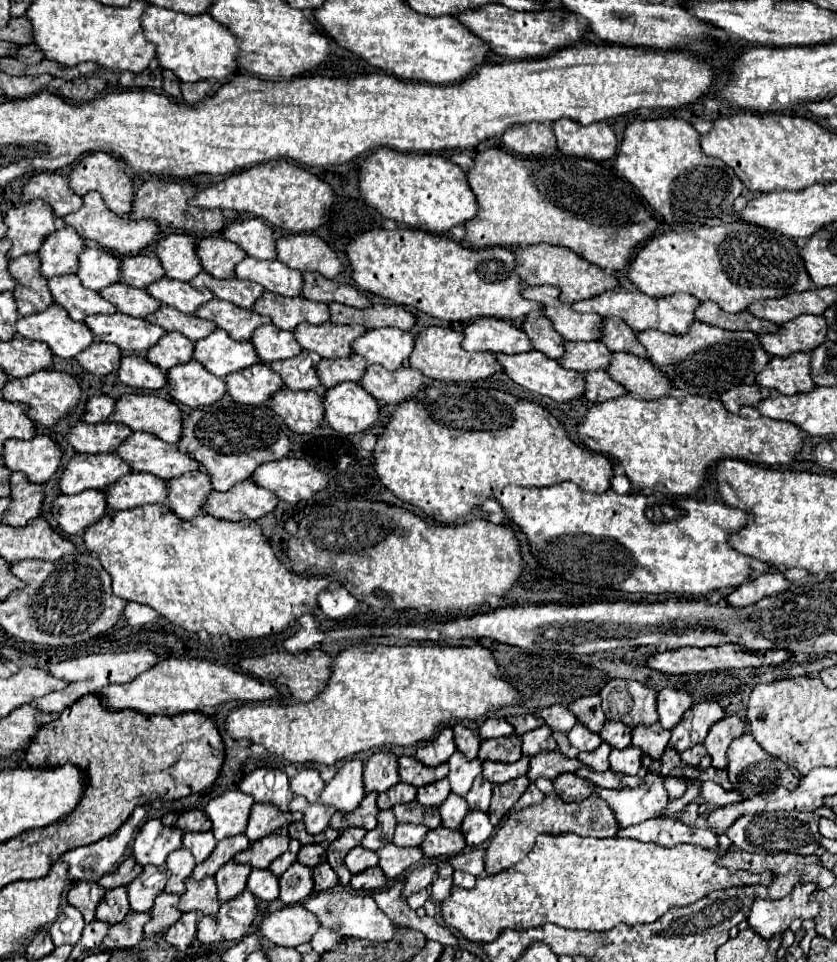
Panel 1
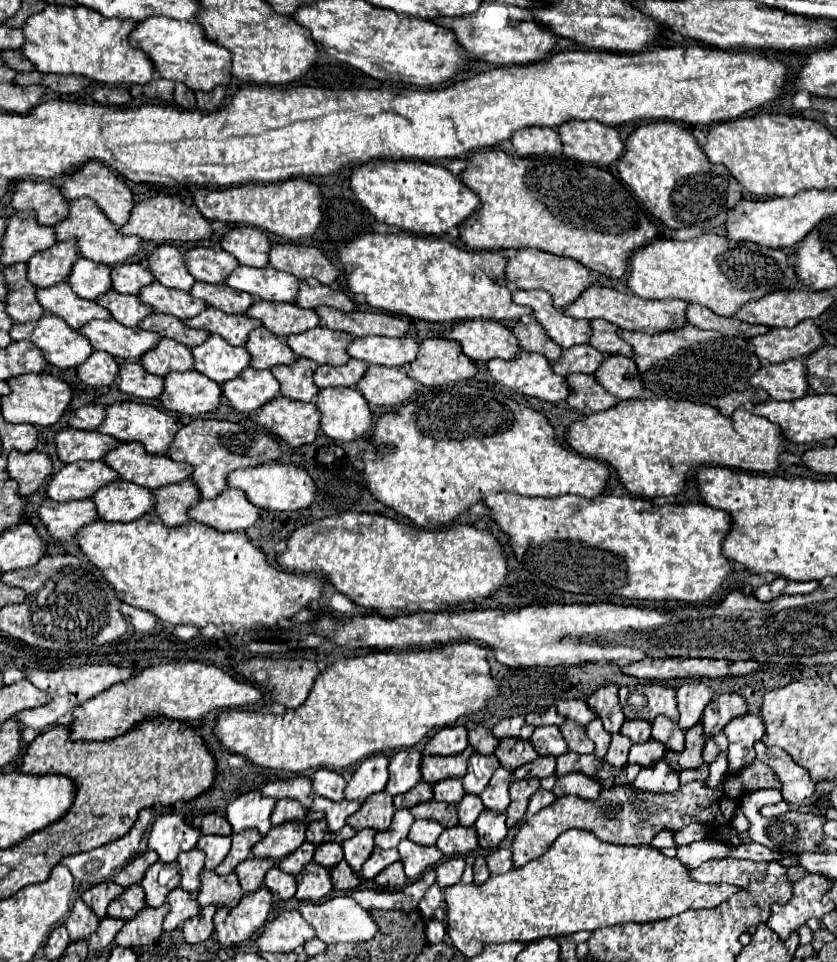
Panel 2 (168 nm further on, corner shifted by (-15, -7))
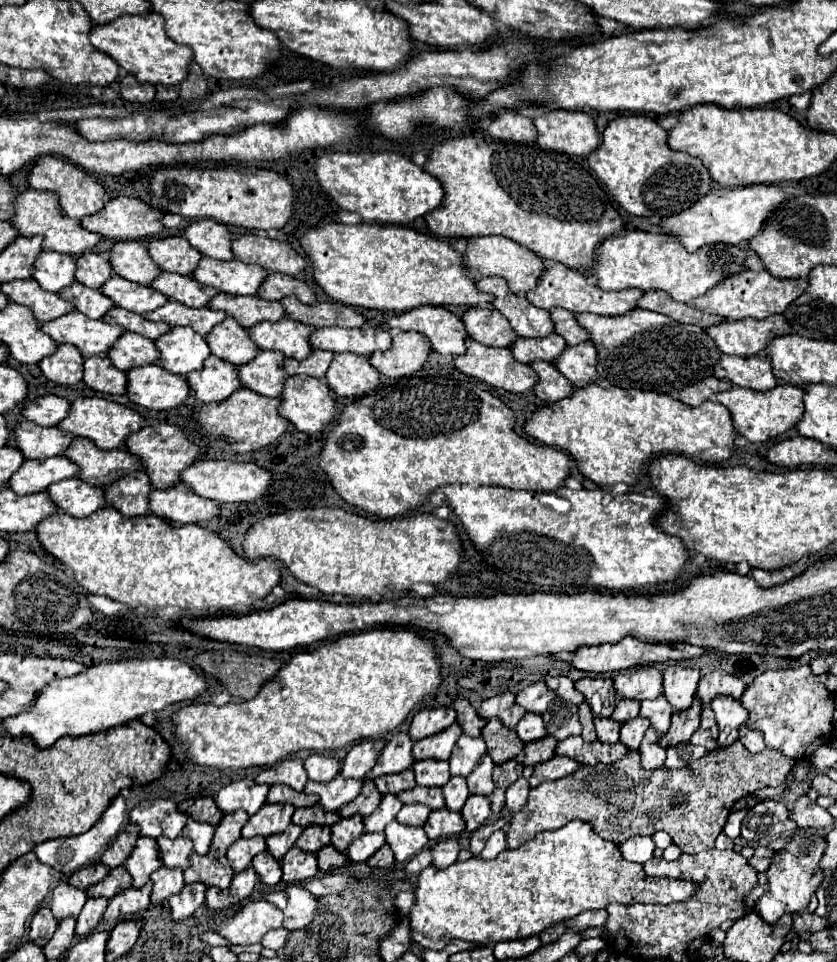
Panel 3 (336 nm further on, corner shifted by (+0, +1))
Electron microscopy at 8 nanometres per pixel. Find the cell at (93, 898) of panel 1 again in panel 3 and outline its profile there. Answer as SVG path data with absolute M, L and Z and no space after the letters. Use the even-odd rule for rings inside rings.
M95 862L95 864L89 864L87 868L81 868L81 870L77 870L67 882L71 884L71 886L75 886L75 888L81 888L81 890L87 890L89 886L93 886L93 884L99 884L105 876L109 874L109 868L105 868L103 864L99 864L99 862Z

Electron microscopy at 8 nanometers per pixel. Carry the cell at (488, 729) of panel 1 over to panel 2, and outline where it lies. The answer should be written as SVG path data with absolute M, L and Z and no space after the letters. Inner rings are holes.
M524 716L504 718L504 720L500 720L500 722L494 726L494 730L492 730L492 734L494 734L496 738L508 738L508 736L510 736L510 738L530 738L532 732L534 732L534 726L526 724Z

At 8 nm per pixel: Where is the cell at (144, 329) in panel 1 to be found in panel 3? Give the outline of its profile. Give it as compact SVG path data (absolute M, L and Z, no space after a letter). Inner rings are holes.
M77 310L45 322L41 330L59 344L67 342L77 346L83 356L107 354L113 342L119 340L119 336L125 332L123 328L117 328L117 324L109 324L105 320L89 320Z

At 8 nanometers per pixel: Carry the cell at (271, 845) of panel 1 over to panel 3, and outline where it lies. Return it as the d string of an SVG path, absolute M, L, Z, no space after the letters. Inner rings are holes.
M263 804L259 812L249 818L245 824L241 838L253 838L253 836L273 836L277 832L285 832L285 828L291 824L295 808L291 804Z

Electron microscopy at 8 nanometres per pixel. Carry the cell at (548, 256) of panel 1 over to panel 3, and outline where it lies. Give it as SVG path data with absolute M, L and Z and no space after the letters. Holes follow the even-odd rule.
M479 236L479 238L469 240L467 254L465 254L465 266L467 266L467 272L471 278L477 278L477 272L479 272L479 276L505 278L509 282L509 288L519 296L521 294L525 296L527 292L531 292L531 288L537 288L537 280L547 270L535 252L531 252L525 246L519 246L517 242L513 242L505 236Z

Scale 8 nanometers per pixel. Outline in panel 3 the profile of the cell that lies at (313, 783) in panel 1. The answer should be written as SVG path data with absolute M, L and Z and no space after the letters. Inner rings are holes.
M311 754L303 764L309 780L313 782L329 782L339 774L339 760L323 754Z

